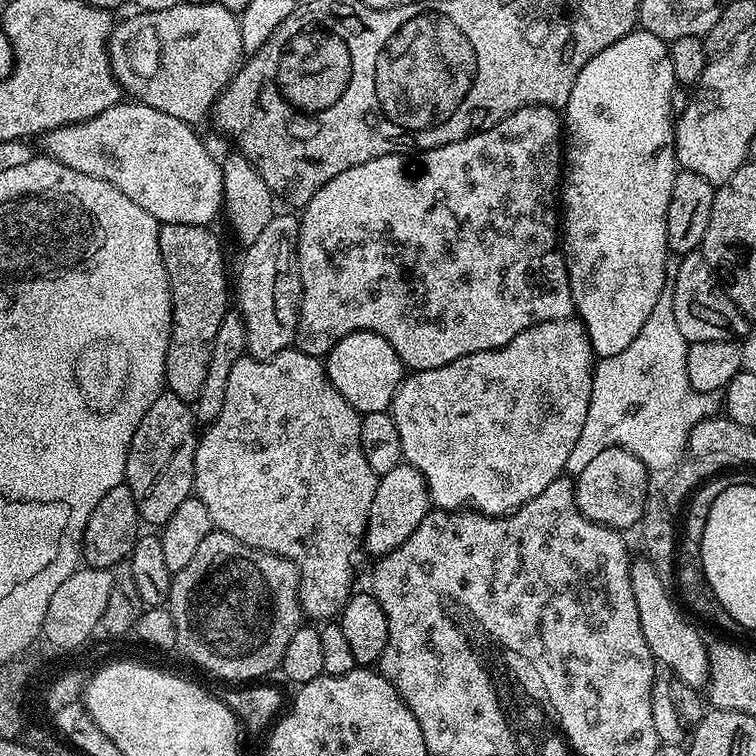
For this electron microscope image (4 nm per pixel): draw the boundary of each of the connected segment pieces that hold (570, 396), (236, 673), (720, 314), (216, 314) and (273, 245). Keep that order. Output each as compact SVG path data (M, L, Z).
M569 318L547 320L530 326L522 330L522 334L510 338L510 342L506 342L506 346L501 348L482 350L478 354L466 354L446 366L405 375L400 381L400 388L396 391L390 409L394 426L398 426L398 438L402 442L402 457L424 475L428 493L437 509L471 509L484 516L506 516L509 512L521 508L526 502L530 502L530 498L538 498L538 494L542 494L542 490L546 490L550 482L561 479L566 469L566 458L570 458L570 450L574 450L574 442L578 442L578 434L582 434L582 426L586 423L586 410L590 410L593 371L594 353L592 343L584 333L584 323L579 318Z
M213 531L198 545L194 559L175 573L170 586L167 608L174 618L176 648L200 668L228 682L256 682L267 672L277 671L286 654L290 638L302 626L300 610L300 572L284 556L275 556Z
M703 251L687 252L680 257L678 274L670 285L674 290L674 322L682 330L682 338L693 344L698 342L739 341L750 328L750 322L734 306L734 302L724 292L724 286L716 279L715 272L706 262Z
M161 224L158 234L158 248L164 259L164 269L172 295L172 329L166 350L164 382L167 391L189 402L196 401L198 394L202 394L202 385L206 383L206 370L210 370L210 350L214 350L218 326L222 326L222 318L230 310L224 252L220 249L219 238L212 230L207 224Z
M284 212L281 214L273 214L270 223L262 230L262 234L258 234L258 238L254 238L254 242L247 245L243 249L244 257L240 260L240 305L238 311L244 318L246 326L246 346L248 347L247 355L252 356L255 360L268 360L274 354L278 354L282 350L293 347L296 340L296 327L300 324L300 302L302 299L302 282L300 281L300 263L298 262L298 234L300 233L300 221L295 215Z

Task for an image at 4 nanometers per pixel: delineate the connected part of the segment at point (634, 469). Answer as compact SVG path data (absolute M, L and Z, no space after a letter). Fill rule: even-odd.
M625 448L602 450L602 454L598 454L586 465L586 470L575 473L574 487L578 510L588 520L592 520L596 524L604 524L607 528L625 530L624 528L634 527L635 529L641 523L644 516L644 505L650 495L648 476L650 477L650 469L630 450Z

